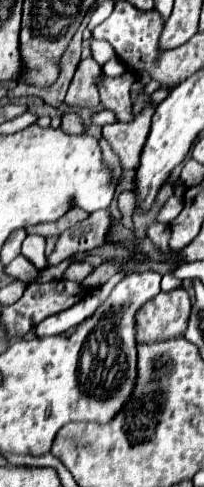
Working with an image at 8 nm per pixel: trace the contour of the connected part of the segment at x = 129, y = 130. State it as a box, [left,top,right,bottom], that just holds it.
[102,107,154,169]

